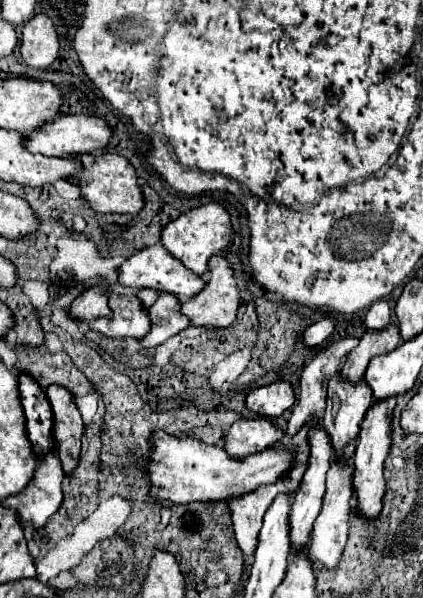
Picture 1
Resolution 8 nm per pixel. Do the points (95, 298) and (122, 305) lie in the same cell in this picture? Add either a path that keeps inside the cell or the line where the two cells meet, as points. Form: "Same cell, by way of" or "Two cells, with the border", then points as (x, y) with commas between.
Two cells, with the border (84, 322), (93, 321), (95, 320), (95, 318), (110, 317), (112, 312), (109, 308), (108, 296), (106, 293), (106, 291), (109, 290)

